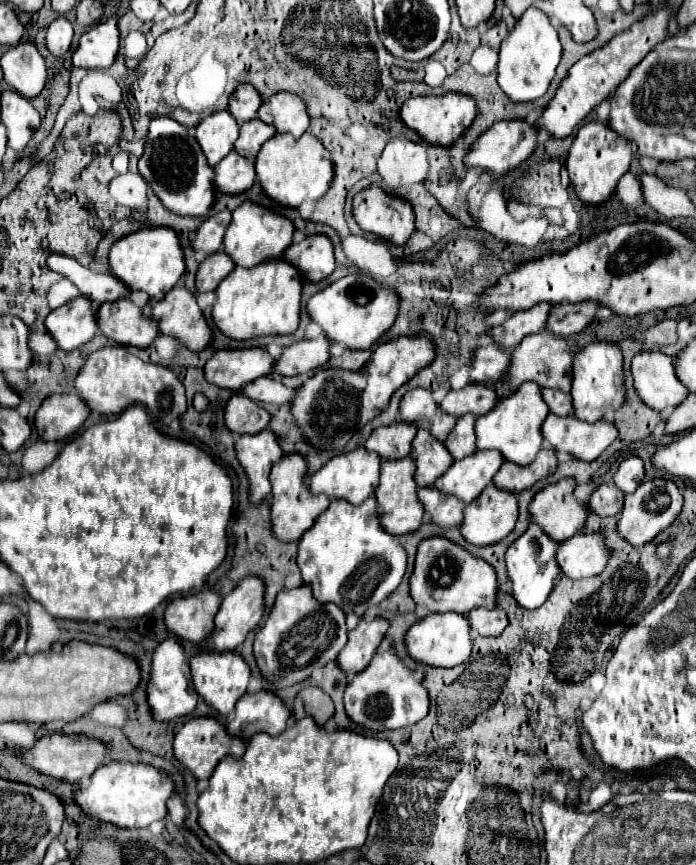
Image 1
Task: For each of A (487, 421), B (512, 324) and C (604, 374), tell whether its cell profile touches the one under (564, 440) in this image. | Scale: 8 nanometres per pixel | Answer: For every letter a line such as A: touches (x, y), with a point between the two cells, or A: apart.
A: touches (541, 429)
B: apart
C: touches (588, 421)

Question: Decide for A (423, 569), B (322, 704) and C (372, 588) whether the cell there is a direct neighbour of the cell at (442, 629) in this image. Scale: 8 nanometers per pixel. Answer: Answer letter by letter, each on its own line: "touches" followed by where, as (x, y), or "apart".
A: touches (448, 611)
B: apart
C: apart

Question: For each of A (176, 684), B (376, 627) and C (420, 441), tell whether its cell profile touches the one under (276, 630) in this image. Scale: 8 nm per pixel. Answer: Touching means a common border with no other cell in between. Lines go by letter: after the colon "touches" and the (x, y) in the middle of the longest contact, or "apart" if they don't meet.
A: apart
B: touches (343, 647)
C: apart

